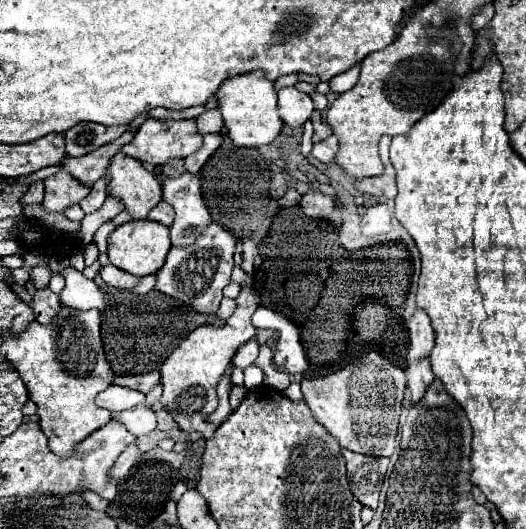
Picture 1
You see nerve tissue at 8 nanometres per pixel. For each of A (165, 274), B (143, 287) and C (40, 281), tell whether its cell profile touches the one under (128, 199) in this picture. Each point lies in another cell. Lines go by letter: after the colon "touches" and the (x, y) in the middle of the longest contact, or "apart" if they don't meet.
A: apart
B: apart
C: apart

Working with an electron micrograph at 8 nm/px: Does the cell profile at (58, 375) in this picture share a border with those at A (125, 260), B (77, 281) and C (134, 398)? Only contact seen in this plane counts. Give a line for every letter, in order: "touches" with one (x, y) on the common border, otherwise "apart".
A: apart
B: touches (81, 309)
C: touches (102, 406)

